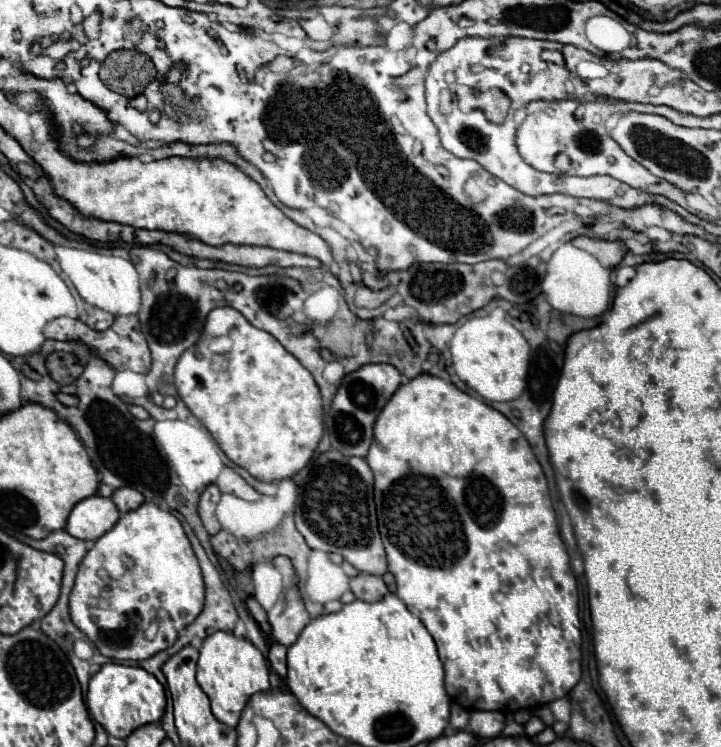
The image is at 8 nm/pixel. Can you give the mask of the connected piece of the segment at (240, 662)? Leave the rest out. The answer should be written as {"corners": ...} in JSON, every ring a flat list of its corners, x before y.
{"corners":[[217,630,203,640,197,660,197,682,209,696,215,718,223,724,229,724,231,728,235,728,239,722,239,712,243,710,243,704,247,704,247,696,251,696,251,692,263,692,263,688,271,688,267,662,255,644,223,630]]}

